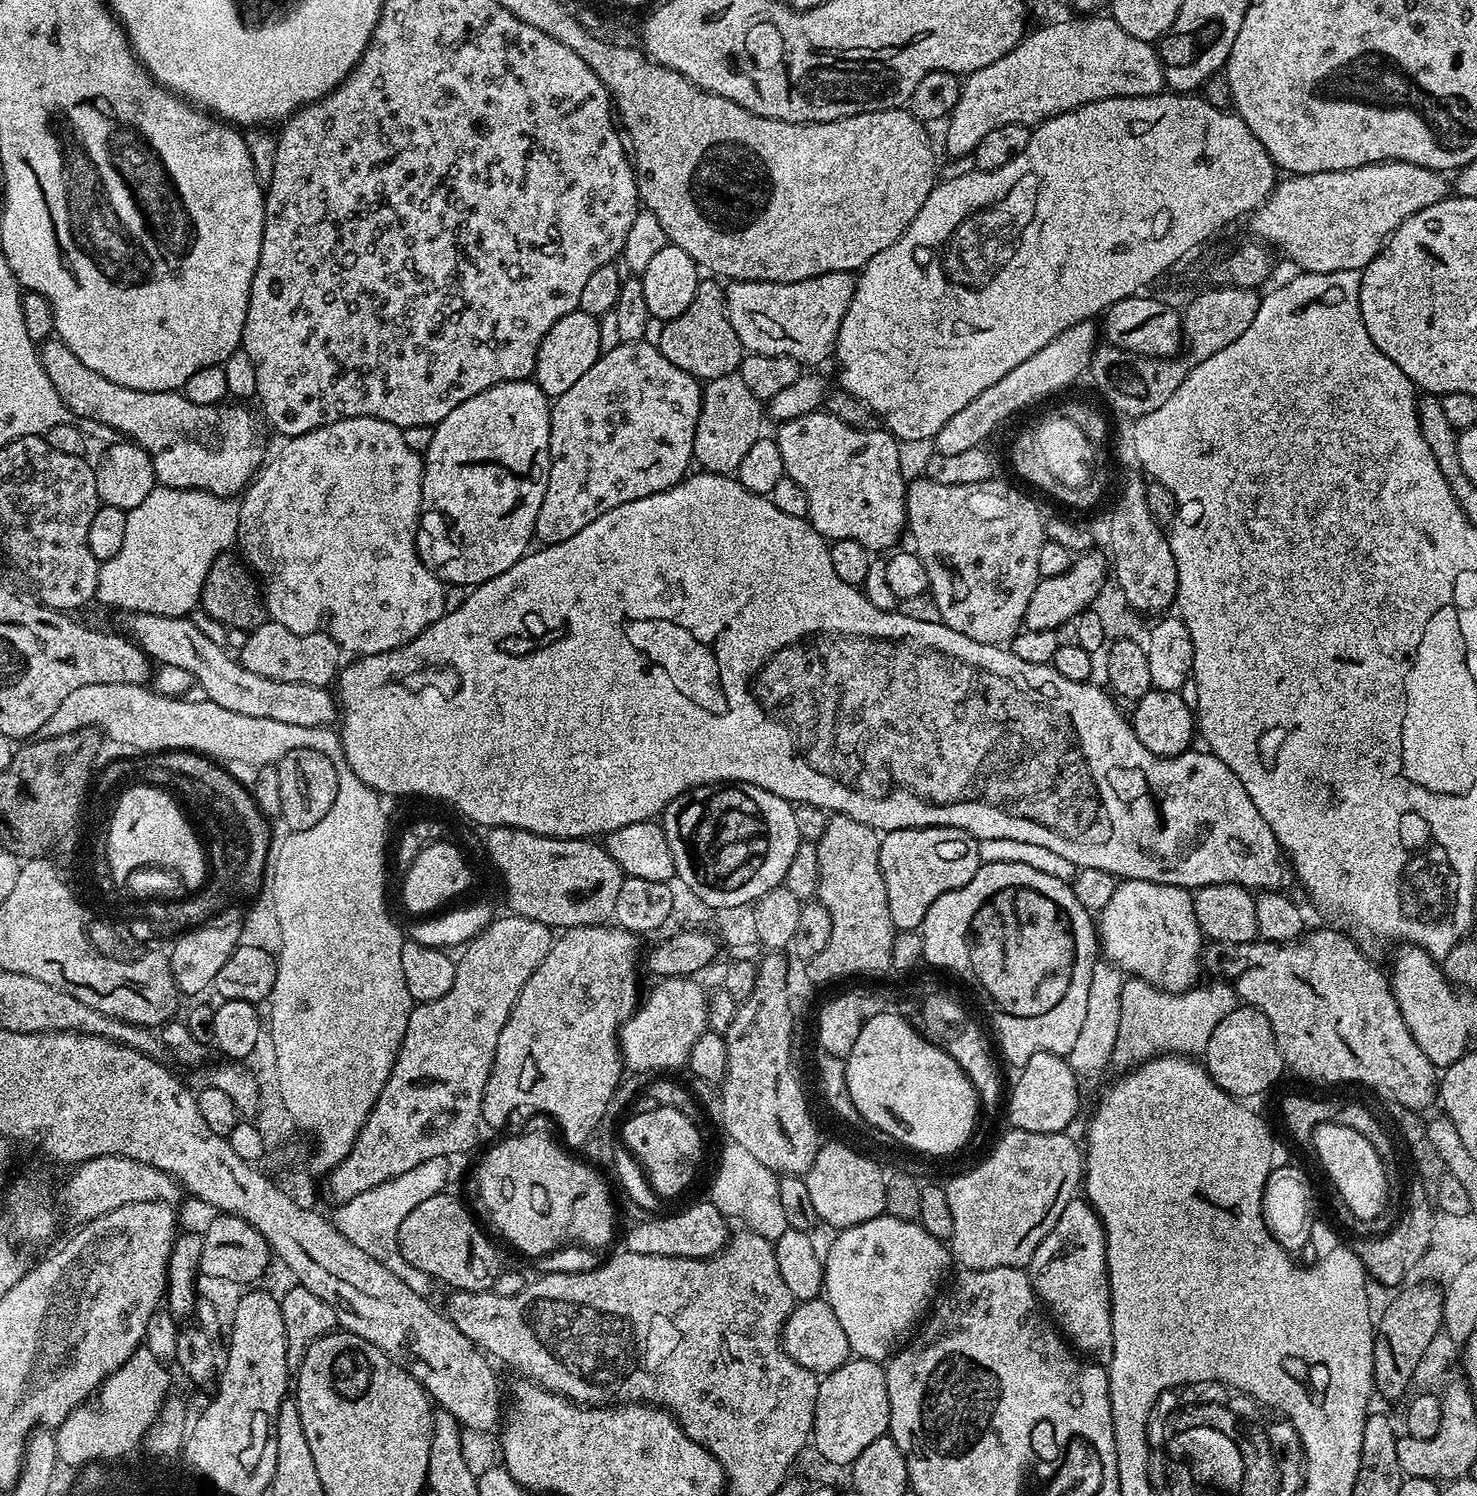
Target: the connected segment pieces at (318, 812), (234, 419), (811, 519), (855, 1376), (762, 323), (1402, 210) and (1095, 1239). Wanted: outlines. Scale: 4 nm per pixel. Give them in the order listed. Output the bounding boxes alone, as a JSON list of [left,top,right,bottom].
[[276,748,338,830],[38,338,265,498],[774,410,908,554],[810,1358,890,1466],[724,272,856,366],[1250,160,1450,272],[1026,1198,1114,1365]]

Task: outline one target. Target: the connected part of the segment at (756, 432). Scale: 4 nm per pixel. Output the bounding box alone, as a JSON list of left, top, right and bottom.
[692,371,766,473]

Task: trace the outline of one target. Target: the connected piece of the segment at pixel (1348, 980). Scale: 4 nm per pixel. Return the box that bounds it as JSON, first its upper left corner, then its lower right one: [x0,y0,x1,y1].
[1206,928,1438,1112]

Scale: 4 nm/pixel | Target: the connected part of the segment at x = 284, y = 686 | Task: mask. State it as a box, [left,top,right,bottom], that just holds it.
[127,612,338,726]

